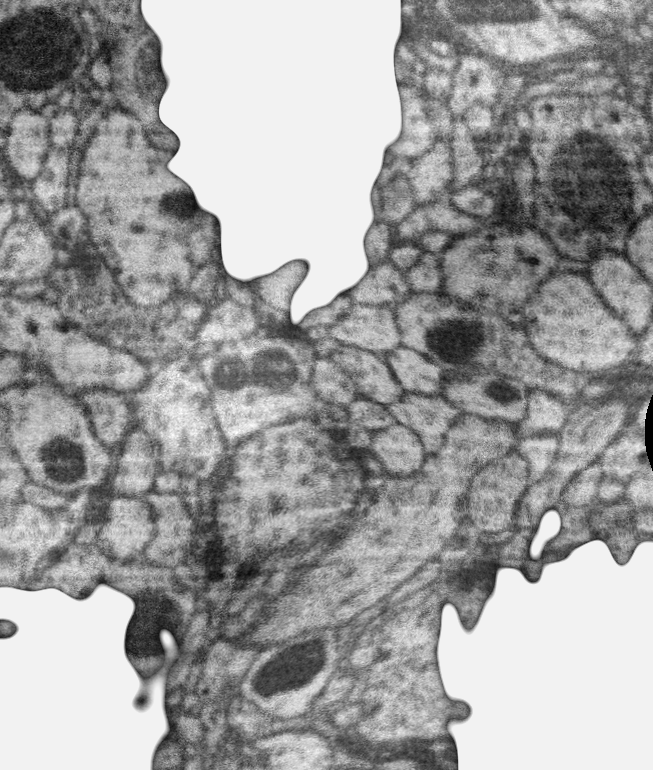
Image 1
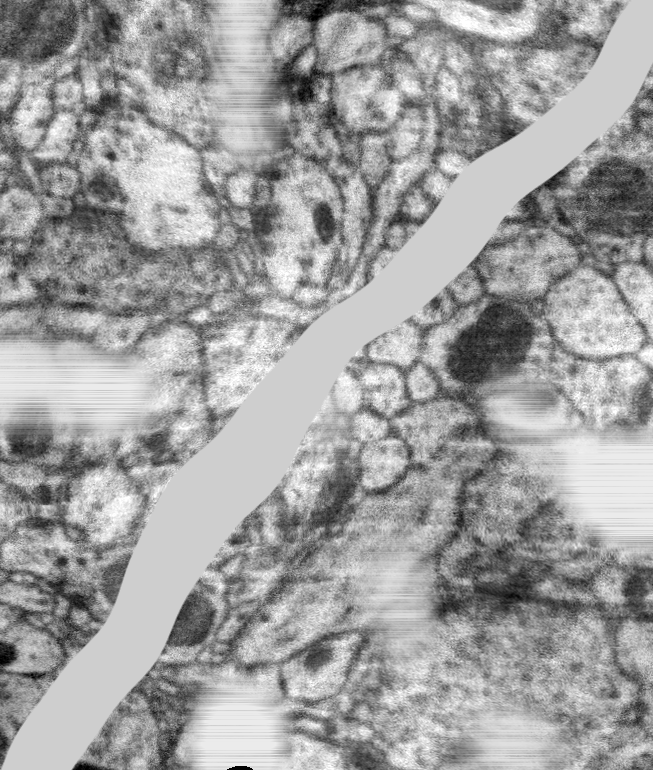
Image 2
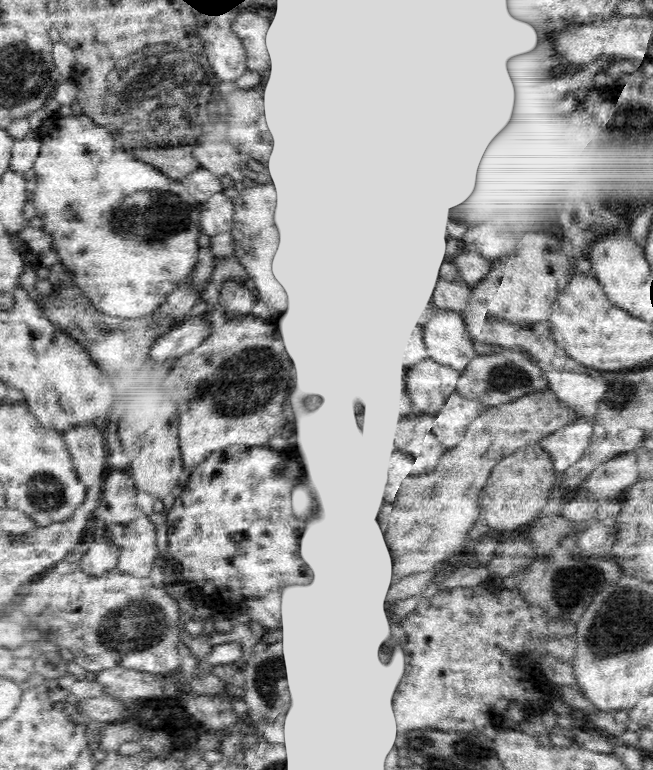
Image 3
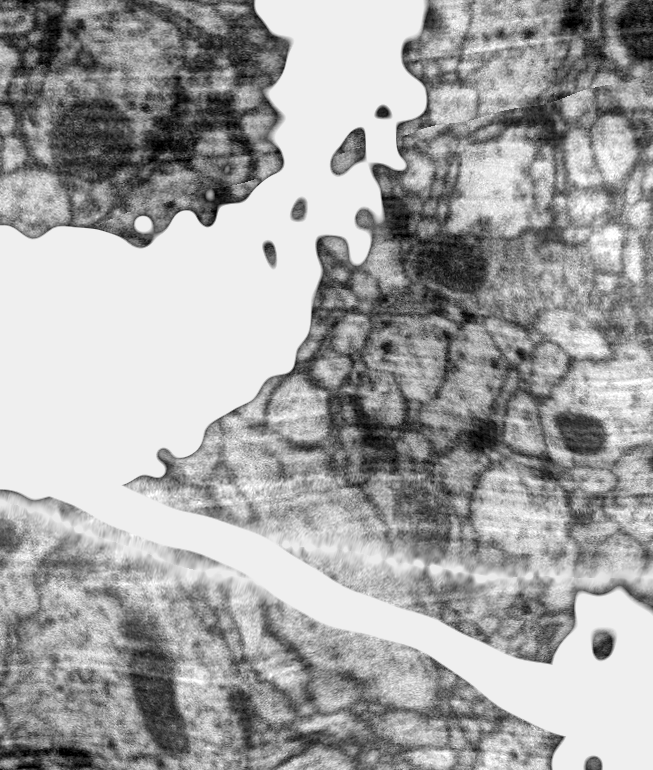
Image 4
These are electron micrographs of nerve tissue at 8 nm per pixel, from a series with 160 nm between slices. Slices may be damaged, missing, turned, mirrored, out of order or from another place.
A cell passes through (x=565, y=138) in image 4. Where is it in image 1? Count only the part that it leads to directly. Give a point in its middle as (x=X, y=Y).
(x=52, y=189)

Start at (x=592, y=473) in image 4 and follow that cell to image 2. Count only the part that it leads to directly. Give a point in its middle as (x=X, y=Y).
(x=27, y=477)

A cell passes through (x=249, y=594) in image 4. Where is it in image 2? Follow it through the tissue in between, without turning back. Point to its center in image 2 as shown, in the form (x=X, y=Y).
(x=316, y=673)

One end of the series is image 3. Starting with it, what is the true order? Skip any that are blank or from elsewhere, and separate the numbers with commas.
3, 1, 2, 4

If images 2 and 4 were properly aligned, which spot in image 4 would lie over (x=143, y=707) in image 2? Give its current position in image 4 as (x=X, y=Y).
(x=497, y=715)

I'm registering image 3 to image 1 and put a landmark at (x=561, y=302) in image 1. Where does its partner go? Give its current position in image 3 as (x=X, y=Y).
(x=583, y=303)

